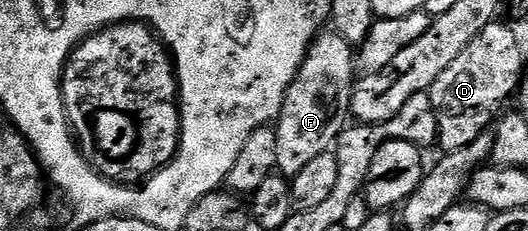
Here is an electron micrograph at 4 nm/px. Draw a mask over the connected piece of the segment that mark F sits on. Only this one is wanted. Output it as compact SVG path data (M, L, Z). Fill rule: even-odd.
M323 30L310 44L305 61L300 65L276 122L276 171L293 177L303 172L319 153L331 150L340 133L346 130L350 114L350 94L356 86L356 51L340 33Z

